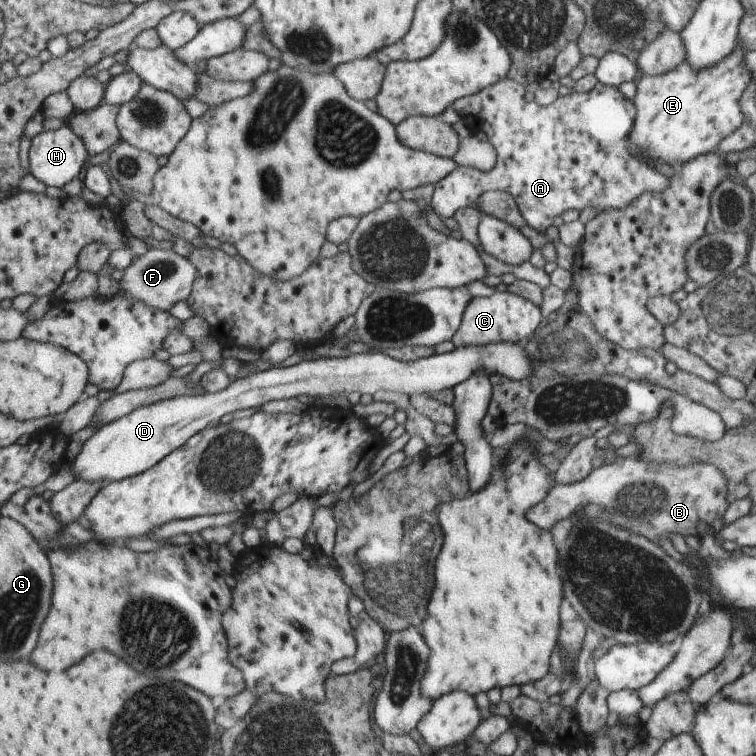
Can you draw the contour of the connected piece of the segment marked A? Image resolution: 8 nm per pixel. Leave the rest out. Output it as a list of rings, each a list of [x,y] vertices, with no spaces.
[[[506,77],[496,84],[482,89],[480,93],[461,98],[460,101],[454,102],[454,108],[458,111],[462,120],[468,123],[468,126],[473,130],[474,134],[477,134],[479,131],[484,131],[488,135],[488,141],[490,141],[497,150],[497,163],[494,165],[494,168],[488,170],[488,172],[482,172],[482,170],[472,168],[471,166],[468,166],[468,168],[466,168],[466,166],[457,166],[454,172],[450,172],[446,178],[439,180],[434,185],[434,193],[431,199],[432,206],[440,217],[452,217],[458,209],[474,205],[482,195],[489,191],[506,191],[515,198],[521,215],[526,219],[529,226],[536,228],[536,230],[546,231],[549,226],[552,225],[552,222],[554,222],[554,218],[560,216],[563,212],[566,212],[566,210],[574,210],[575,208],[581,211],[583,208],[586,208],[586,206],[594,206],[594,208],[598,208],[598,212],[605,211],[606,209],[619,209],[628,205],[630,201],[636,200],[646,191],[663,191],[669,185],[668,177],[651,169],[651,167],[645,163],[643,156],[640,153],[635,153],[631,149],[630,134],[632,134],[635,126],[637,107],[632,99],[630,100],[624,97],[615,86],[608,86],[598,82],[591,91],[579,93],[573,90],[571,94],[559,96],[556,101],[548,106],[540,106],[535,101],[526,101],[524,99],[524,93],[527,88],[528,87],[522,83]]]

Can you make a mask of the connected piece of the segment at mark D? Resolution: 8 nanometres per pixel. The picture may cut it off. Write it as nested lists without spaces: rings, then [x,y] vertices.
[[[493,342],[485,345],[455,347],[449,353],[435,353],[415,361],[399,361],[381,350],[345,357],[326,357],[313,361],[302,360],[289,367],[276,366],[234,381],[219,393],[181,396],[166,399],[135,410],[109,425],[102,427],[90,438],[74,462],[76,480],[114,482],[142,474],[184,446],[191,438],[218,422],[235,410],[259,408],[270,400],[318,397],[360,392],[374,394],[378,390],[404,392],[413,395],[440,392],[454,388],[476,373],[502,375],[515,381],[532,377],[531,358],[524,347],[511,342]]]

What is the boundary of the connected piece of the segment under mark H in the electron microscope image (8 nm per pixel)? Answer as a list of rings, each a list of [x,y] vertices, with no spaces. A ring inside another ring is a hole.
[[[65,123],[57,130],[42,131],[32,140],[30,150],[30,165],[32,174],[38,180],[48,186],[57,186],[63,189],[75,178],[80,177],[86,160],[88,160],[88,148],[84,144],[84,139],[70,126]]]

